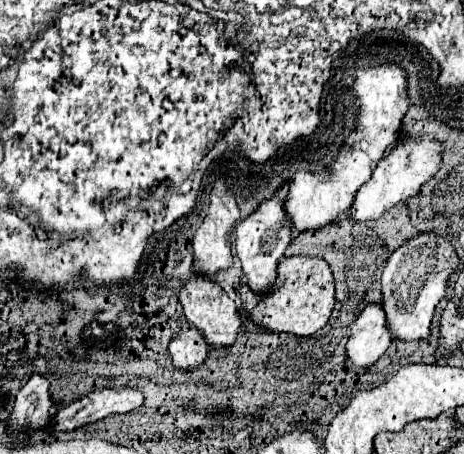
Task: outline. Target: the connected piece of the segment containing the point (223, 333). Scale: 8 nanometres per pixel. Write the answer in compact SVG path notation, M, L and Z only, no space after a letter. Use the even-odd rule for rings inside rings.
M198 274L196 278L186 280L178 292L178 300L186 312L186 318L204 334L206 342L212 346L232 346L240 330L240 314L234 300L220 288L218 282Z

